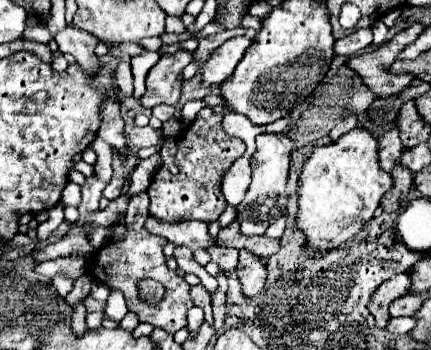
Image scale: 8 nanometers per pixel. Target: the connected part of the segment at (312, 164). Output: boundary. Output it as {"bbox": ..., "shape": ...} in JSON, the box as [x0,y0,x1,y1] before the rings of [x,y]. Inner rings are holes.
{"bbox":[295,129,393,253],"shape":[[[353,129],[335,143],[317,147],[303,163],[299,173],[299,191],[295,225],[305,235],[305,253],[329,253],[355,237],[373,217],[381,197],[391,189],[393,179],[379,169],[377,139],[365,129]]]}

